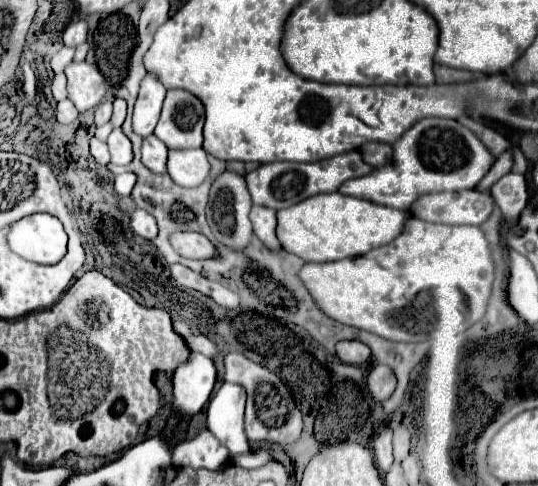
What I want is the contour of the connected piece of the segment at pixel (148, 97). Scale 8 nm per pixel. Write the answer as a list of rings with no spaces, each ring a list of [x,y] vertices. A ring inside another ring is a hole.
[[[145,75],[145,79],[141,81],[141,89],[139,89],[139,97],[135,103],[135,111],[133,111],[133,131],[141,137],[147,137],[153,133],[159,113],[161,113],[161,105],[165,99],[165,85],[157,81],[157,75]]]

